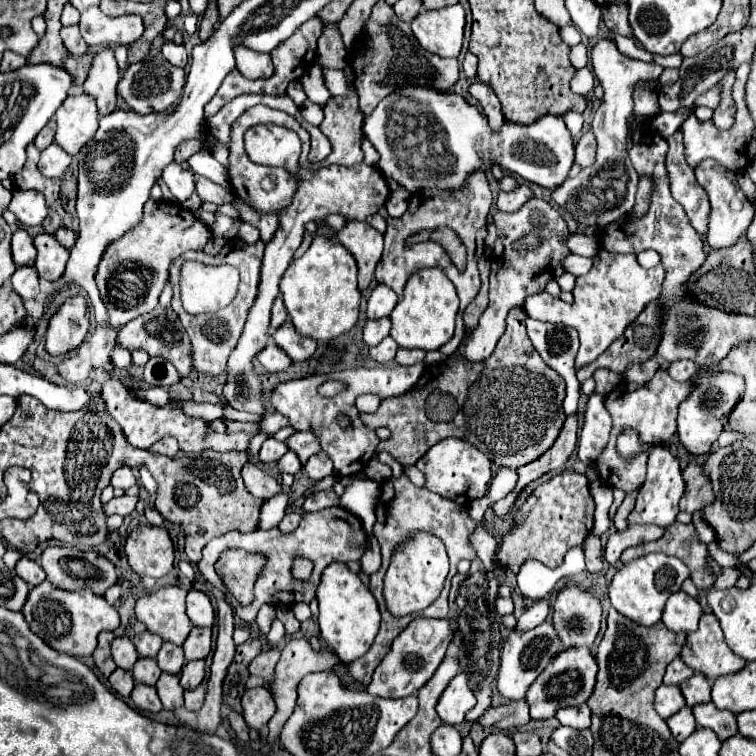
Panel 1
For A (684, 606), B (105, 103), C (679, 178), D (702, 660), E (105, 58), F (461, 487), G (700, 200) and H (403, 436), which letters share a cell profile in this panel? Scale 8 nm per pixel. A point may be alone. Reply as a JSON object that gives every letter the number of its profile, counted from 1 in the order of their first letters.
{"A":1,"B":2,"C":3,"D":4,"E":2,"F":5,"G":3,"H":6}

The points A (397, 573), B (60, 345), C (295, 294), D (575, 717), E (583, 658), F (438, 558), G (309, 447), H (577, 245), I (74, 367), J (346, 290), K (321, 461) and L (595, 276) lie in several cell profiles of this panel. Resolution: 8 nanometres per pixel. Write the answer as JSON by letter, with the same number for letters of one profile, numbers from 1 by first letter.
{"A":1,"B":2,"C":3,"D":4,"E":5,"F":1,"G":6,"H":7,"I":8,"J":3,"K":9,"L":10}

